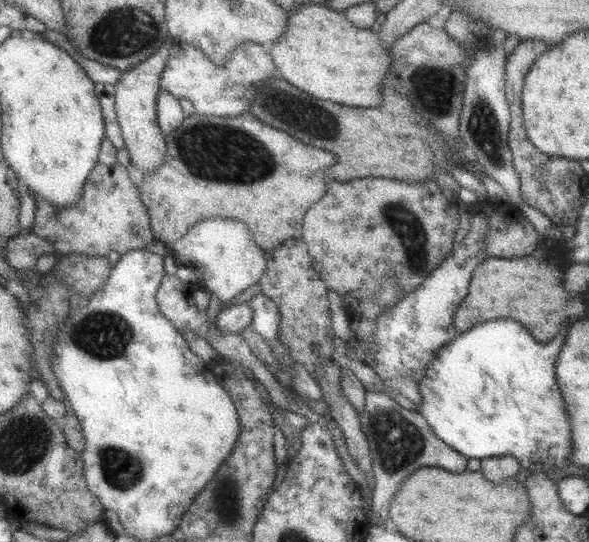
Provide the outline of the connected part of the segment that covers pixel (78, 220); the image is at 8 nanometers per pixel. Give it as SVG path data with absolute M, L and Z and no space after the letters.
M97 162L82 185L79 199L70 206L58 207L36 198L30 232L49 242L57 253L63 255L106 256L112 251L123 255L130 249L144 249L154 240L139 190L128 179L126 169L118 163L108 166Z

